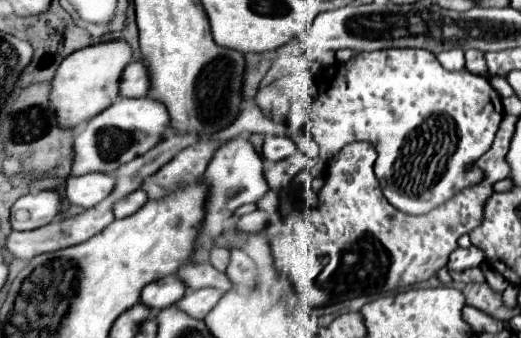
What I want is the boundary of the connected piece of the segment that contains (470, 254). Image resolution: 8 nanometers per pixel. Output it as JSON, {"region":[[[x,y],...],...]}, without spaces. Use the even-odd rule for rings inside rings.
{"region":[[[471,246],[471,248],[457,248],[451,258],[449,258],[449,264],[447,268],[449,270],[467,270],[467,268],[473,268],[473,266],[481,266],[485,260],[485,254]]]}

